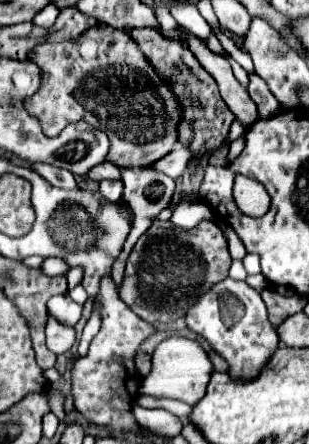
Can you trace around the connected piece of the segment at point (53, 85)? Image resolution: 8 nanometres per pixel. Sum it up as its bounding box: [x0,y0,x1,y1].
[25,25,181,167]

